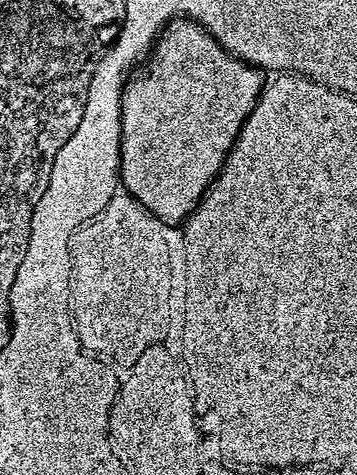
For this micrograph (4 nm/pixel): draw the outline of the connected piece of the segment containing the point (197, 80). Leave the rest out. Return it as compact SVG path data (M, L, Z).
M186 17L171 20L160 31L149 58L128 78L127 84L123 87L123 97L119 100L119 120L121 121L121 129L119 130L119 175L123 178L125 189L140 205L149 209L149 213L153 213L161 221L176 225L182 224L187 216L195 212L195 206L206 195L212 181L219 176L219 170L223 168L223 163L231 151L231 146L234 145L241 133L241 125L245 125L245 121L249 117L253 105L259 100L261 92L263 92L263 88L259 85L258 75L250 71L246 60L230 55L199 23L194 23Z

